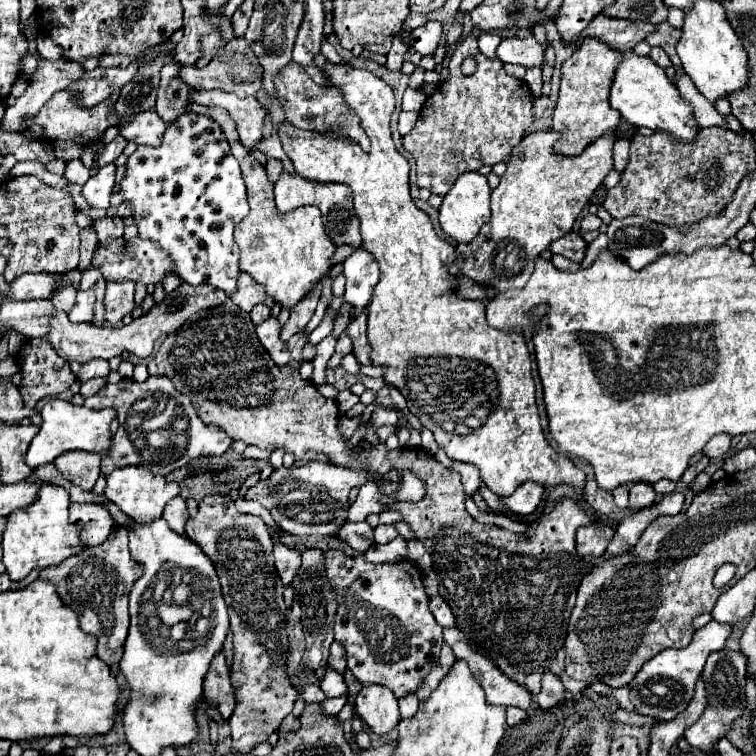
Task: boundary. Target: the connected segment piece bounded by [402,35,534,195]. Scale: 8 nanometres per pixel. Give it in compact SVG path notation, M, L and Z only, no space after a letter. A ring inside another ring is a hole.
M466 35L460 45L456 47L452 59L450 59L450 77L436 87L436 91L426 99L424 107L420 109L420 117L414 125L414 129L402 137L404 149L416 159L418 165L418 187L426 187L436 195L446 195L458 175L468 173L468 171L478 171L482 165L496 165L496 163L508 163L510 161L510 151L516 147L522 137L530 131L534 115L532 115L532 105L534 97L528 89L528 85L516 77L510 77L502 69L500 59L490 59L478 49L478 39L476 35ZM466 57L476 59L476 71L472 75L464 75L460 71L460 65Z

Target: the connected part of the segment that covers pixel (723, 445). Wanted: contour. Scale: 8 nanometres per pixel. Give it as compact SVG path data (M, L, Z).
M716 435L716 437L712 437L712 439L704 445L702 453L704 453L706 457L710 457L710 459L716 459L716 457L726 455L728 449L730 449L730 437L728 437L728 435Z

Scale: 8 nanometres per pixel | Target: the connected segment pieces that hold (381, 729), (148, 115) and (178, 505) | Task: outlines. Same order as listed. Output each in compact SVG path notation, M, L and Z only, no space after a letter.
M382 685L364 687L358 693L354 707L360 719L370 727L370 731L378 735L390 733L402 719L396 695Z
M146 111L146 113L138 113L132 121L124 123L120 127L122 135L128 141L134 141L138 145L160 145L162 135L164 135L164 121L158 117L156 111Z
M174 497L174 499L166 505L162 517L168 521L168 525L170 525L172 531L176 531L176 533L182 535L182 533L184 533L184 525L186 525L186 521L190 519L184 499L182 499L182 497Z

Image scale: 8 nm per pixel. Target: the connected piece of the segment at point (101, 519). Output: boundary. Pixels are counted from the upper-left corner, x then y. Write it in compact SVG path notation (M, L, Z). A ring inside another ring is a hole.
M72 503L70 521L84 529L82 541L86 545L100 545L102 541L108 539L108 535L116 527L108 509L98 503Z

